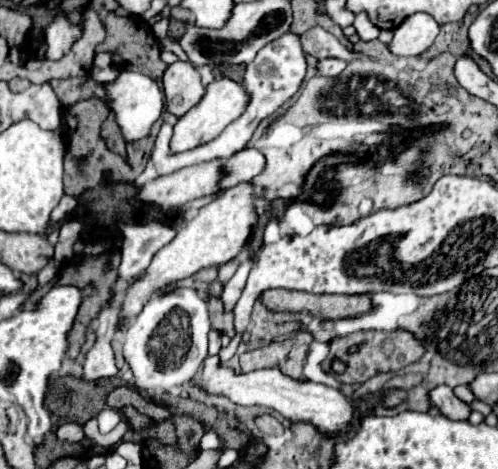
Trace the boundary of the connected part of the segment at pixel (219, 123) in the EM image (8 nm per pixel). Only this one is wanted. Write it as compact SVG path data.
M219 78L219 80L211 82L205 88L205 96L185 116L181 116L177 120L177 124L173 126L171 152L185 152L185 150L193 150L205 142L211 142L227 128L227 124L231 124L235 118L239 118L243 114L247 102L249 102L249 96L247 96L243 84L237 84L229 78Z

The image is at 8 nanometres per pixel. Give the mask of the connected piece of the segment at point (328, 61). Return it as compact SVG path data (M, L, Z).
M325 58L317 62L317 74L319 76L339 76L343 72L343 68L347 66L347 62L337 60L337 58Z

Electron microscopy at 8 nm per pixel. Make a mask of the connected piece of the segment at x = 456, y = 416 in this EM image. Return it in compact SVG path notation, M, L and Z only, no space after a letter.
M445 384L435 386L429 392L429 398L431 398L433 406L437 406L443 416L447 416L451 420L467 420L469 418L471 408L453 394L453 388L449 388Z

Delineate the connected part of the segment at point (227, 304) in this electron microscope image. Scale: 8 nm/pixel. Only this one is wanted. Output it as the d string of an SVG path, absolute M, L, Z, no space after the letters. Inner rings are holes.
M243 258L241 264L239 264L239 268L237 268L237 272L235 272L235 276L225 284L221 300L223 300L223 308L227 312L231 312L235 308L235 304L237 304L237 300L241 296L241 290L243 290L245 282L247 282L249 270L251 270L251 258Z

